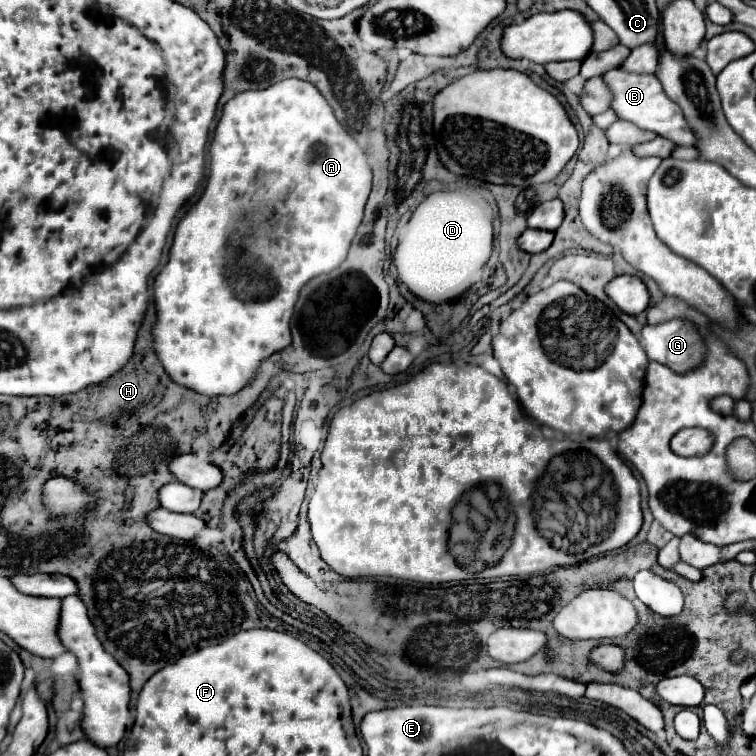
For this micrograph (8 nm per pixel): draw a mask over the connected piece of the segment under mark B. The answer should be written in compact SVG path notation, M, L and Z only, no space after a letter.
M616 68L616 70L606 72L604 80L614 92L612 108L616 110L618 118L634 122L642 130L652 130L658 136L664 136L678 146L694 146L698 142L698 136L694 132L690 132L690 124L686 122L686 116L682 114L682 108L678 104L674 104L662 92L662 86L656 80L656 76L652 76L652 74L650 76L632 76L632 74Z

